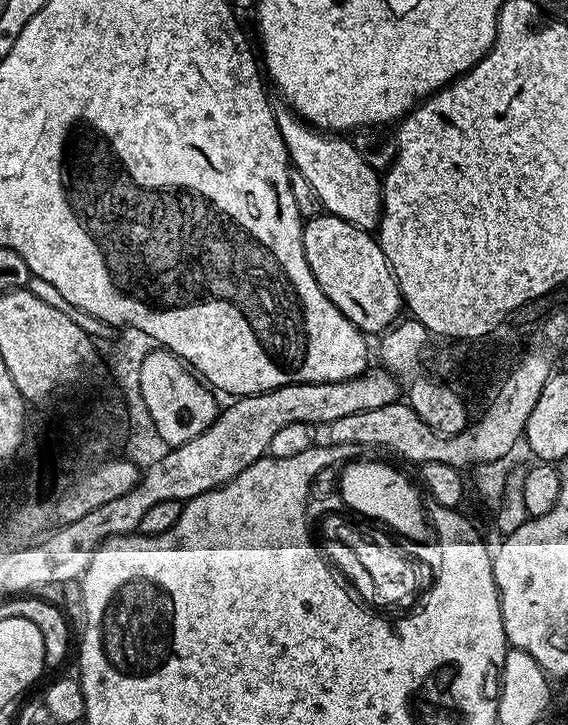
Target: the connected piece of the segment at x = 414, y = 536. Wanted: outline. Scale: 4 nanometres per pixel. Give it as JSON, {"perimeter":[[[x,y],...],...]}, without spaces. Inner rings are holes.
{"perimeter":[[[353,459],[340,473],[340,497],[359,516],[369,516],[377,524],[405,536],[407,540],[423,541],[429,535],[430,520],[416,488],[396,468],[380,460]]]}

